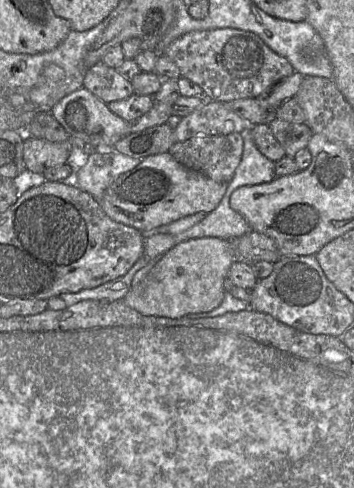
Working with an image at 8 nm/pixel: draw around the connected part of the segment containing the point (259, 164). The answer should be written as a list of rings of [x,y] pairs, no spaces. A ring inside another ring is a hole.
[[[250,126],[242,134],[244,137],[242,158],[234,177],[229,182],[226,190],[227,193],[242,186],[269,183],[277,177],[275,173],[275,162],[265,157],[257,149]]]

